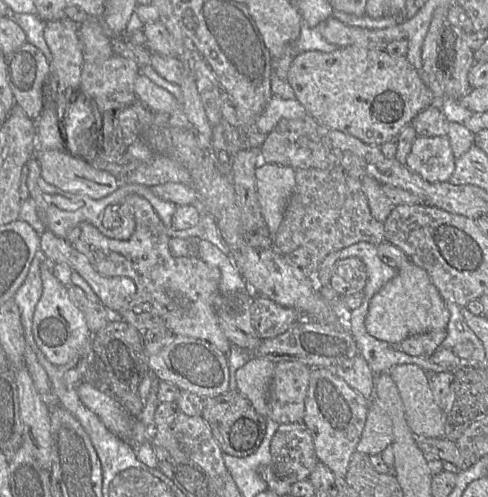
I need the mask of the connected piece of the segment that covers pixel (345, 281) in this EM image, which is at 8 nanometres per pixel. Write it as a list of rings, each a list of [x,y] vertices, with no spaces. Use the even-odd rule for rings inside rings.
[[[356,257],[339,260],[330,278],[330,286],[336,294],[342,298],[363,291],[366,282],[366,267],[364,263]]]

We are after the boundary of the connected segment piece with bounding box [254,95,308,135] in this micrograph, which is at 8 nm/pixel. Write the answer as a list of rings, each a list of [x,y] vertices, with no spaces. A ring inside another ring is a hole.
[[[273,95],[258,118],[254,129],[268,135],[281,120],[299,119],[307,115],[307,110],[297,99],[282,99]]]

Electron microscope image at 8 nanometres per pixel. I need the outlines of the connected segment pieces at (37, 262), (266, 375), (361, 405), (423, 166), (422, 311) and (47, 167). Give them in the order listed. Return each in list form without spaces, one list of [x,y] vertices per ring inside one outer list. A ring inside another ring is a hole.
[[[39,250],[29,269],[27,277],[14,296],[14,300],[21,314],[21,321],[27,345],[36,345],[33,337],[33,318],[36,306],[41,299],[43,285],[41,279],[41,265],[47,260],[45,254]]]
[[[252,356],[252,359],[236,372],[237,391],[245,396],[261,416],[268,417],[268,391],[273,377],[275,363]]]
[[[311,369],[302,422],[312,435],[319,461],[338,478],[345,479],[366,424],[369,402],[331,369]]]
[[[417,136],[406,158],[406,166],[428,182],[447,182],[456,158],[447,136]]]
[[[409,260],[370,300],[365,326],[374,338],[398,345],[412,335],[445,330],[449,318],[446,302],[428,273]]]
[[[36,149],[34,157],[40,164],[41,178],[67,193],[100,200],[121,185],[120,179],[110,172],[75,159],[63,150]]]

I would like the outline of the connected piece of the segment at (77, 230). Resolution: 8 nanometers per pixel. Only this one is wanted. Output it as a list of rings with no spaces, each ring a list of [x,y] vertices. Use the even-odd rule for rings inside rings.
[[[133,194],[123,204],[132,206],[135,213],[135,230],[129,239],[107,237],[90,223],[79,224],[66,237],[68,243],[83,254],[101,276],[126,277],[134,282],[134,298],[121,308],[118,316],[133,326],[141,336],[152,324],[164,323],[175,336],[206,341],[228,356],[232,344],[224,335],[216,314],[216,304],[221,296],[220,270],[194,257],[172,256],[170,237],[145,198]]]

